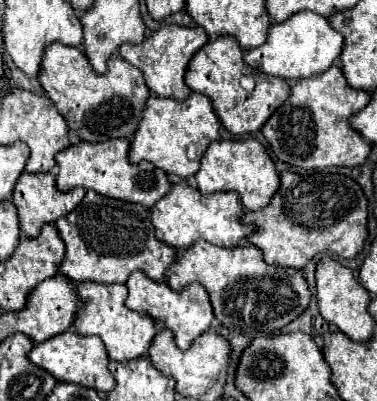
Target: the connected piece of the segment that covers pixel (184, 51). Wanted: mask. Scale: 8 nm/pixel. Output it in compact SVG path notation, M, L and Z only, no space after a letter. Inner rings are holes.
M166 24L160 30L152 32L142 44L124 44L120 48L120 56L128 60L132 66L136 66L140 72L144 72L146 84L152 94L160 98L172 98L172 100L186 100L190 96L190 88L184 82L188 62L194 58L194 54L204 48L208 42L208 34L200 28L186 28L178 24Z

